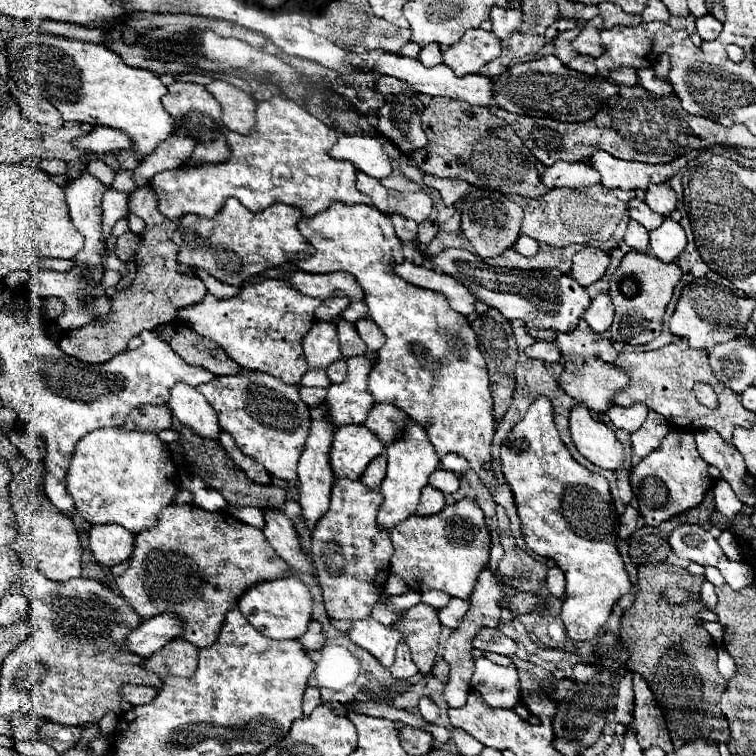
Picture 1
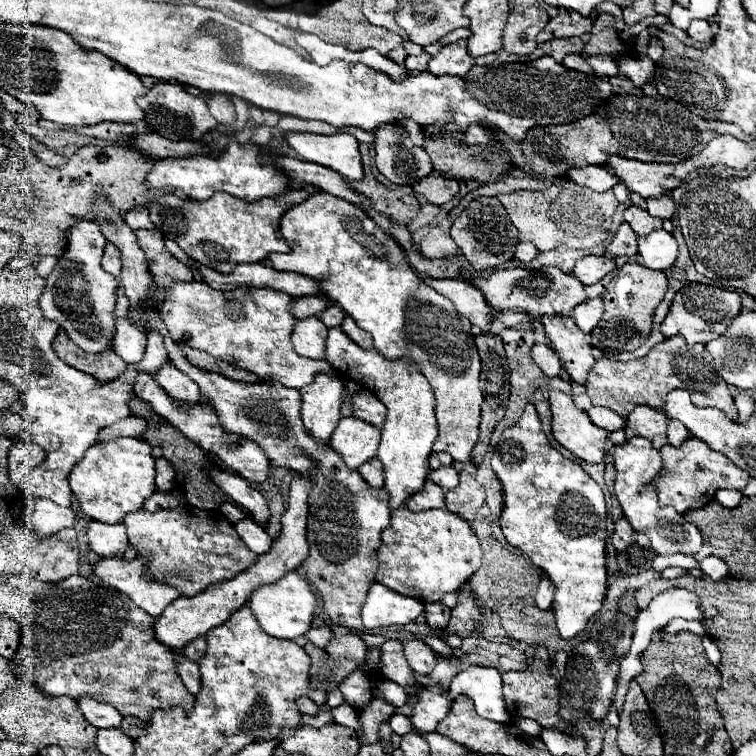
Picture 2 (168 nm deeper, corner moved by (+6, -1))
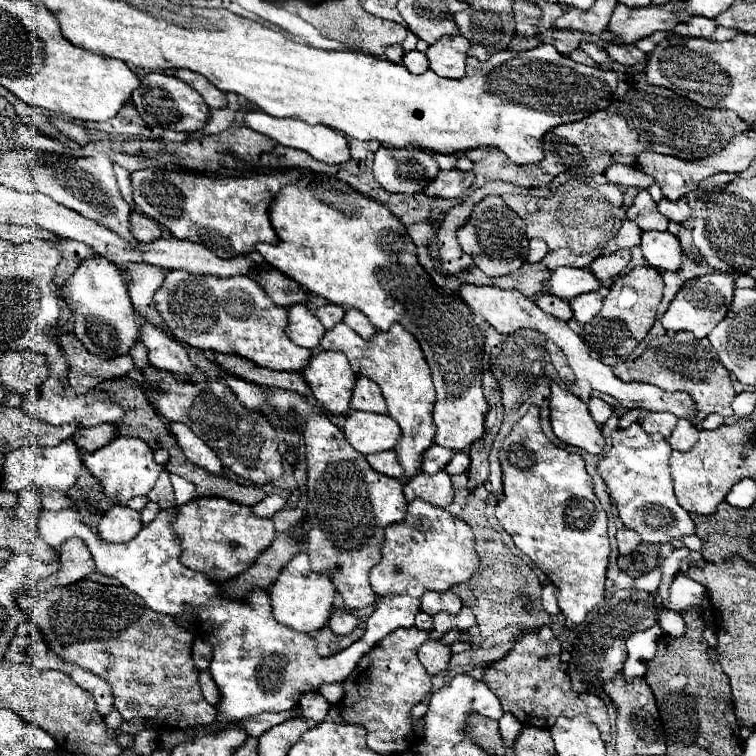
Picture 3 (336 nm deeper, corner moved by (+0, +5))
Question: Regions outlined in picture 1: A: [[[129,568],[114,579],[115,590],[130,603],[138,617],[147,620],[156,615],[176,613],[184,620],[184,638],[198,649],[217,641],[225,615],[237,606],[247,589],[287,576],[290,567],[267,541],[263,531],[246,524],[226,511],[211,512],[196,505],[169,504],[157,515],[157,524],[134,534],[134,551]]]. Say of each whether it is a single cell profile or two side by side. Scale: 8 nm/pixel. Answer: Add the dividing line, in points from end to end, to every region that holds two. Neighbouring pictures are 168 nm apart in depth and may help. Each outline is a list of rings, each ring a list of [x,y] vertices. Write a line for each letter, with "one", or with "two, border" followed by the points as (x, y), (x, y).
A: one

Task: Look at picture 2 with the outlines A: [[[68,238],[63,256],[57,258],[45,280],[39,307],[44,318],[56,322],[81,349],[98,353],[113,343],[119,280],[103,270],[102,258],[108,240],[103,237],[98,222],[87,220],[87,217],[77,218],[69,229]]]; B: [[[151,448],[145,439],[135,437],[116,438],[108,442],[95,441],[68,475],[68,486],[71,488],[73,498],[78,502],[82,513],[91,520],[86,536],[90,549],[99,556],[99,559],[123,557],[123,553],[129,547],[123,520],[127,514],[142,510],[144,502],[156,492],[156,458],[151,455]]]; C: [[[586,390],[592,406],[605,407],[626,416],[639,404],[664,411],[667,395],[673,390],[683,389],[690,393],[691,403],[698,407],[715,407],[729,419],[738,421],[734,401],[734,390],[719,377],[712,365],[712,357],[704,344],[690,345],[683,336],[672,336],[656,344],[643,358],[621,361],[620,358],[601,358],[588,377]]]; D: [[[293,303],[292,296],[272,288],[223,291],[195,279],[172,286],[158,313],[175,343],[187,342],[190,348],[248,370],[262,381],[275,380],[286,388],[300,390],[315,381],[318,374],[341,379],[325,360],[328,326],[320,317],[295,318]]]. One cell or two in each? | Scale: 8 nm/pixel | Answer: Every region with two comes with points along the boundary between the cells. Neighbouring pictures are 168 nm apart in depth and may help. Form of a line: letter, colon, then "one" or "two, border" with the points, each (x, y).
A: one
B: two, border (91, 520), (104, 521), (106, 523), (122, 523)
C: one
D: two, border (297, 318), (291, 332), (292, 347), (305, 357), (324, 359)

